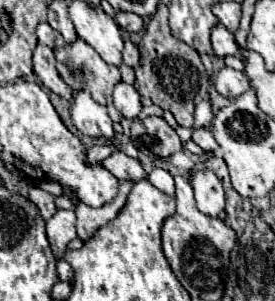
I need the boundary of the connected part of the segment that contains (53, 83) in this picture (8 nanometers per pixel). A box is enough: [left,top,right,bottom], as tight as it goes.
[34,44,74,100]

